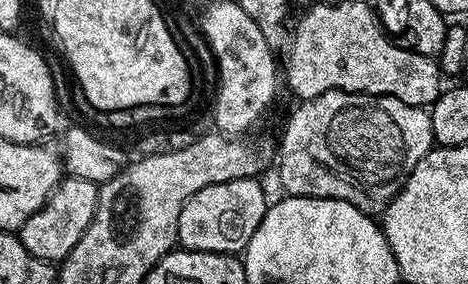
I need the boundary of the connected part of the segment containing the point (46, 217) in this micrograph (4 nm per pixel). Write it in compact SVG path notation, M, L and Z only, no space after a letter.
M67 176L58 182L58 188L46 200L46 206L36 211L24 222L20 230L22 245L32 255L41 261L51 263L61 262L80 243L80 235L88 231L98 206L98 191L100 185L97 181Z

